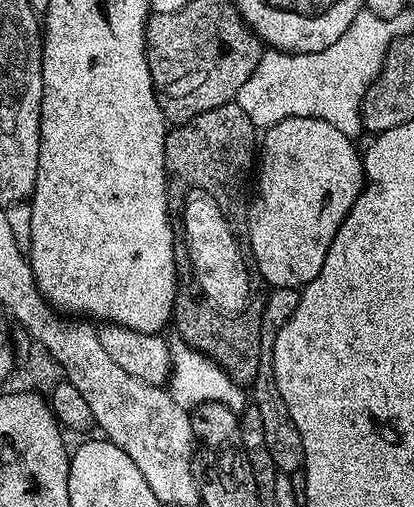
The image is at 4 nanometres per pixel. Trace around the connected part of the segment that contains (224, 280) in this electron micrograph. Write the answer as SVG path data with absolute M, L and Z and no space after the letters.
M196 193L184 203L184 243L182 239L182 247L188 250L188 263L192 266L192 275L196 278L196 283L200 286L200 291L205 300L211 306L215 307L221 313L227 313L229 316L235 317L248 310L252 295L252 279L248 276L248 267L250 271L250 263L240 252L240 247L236 244L236 235L232 232L232 227L228 224L229 216L223 207L216 202L210 195Z

